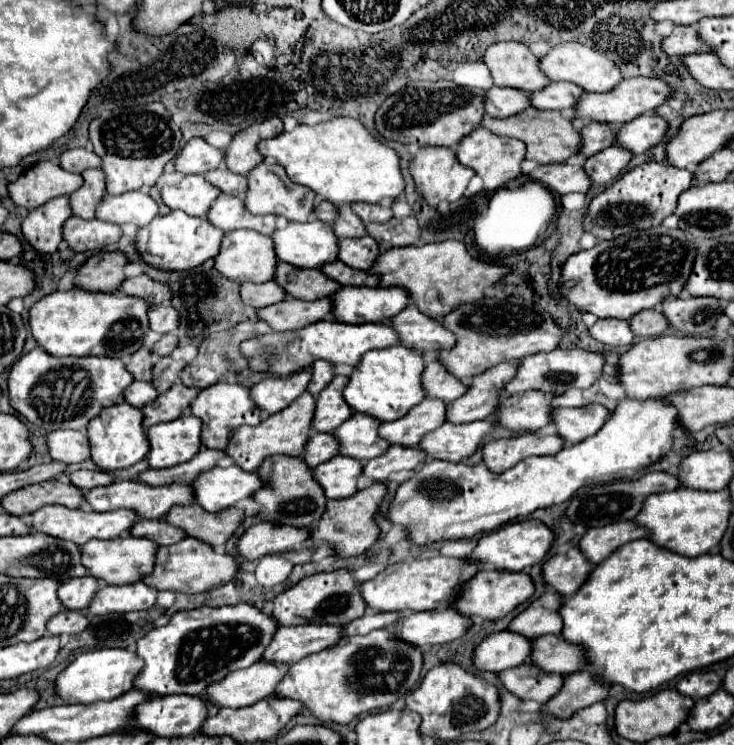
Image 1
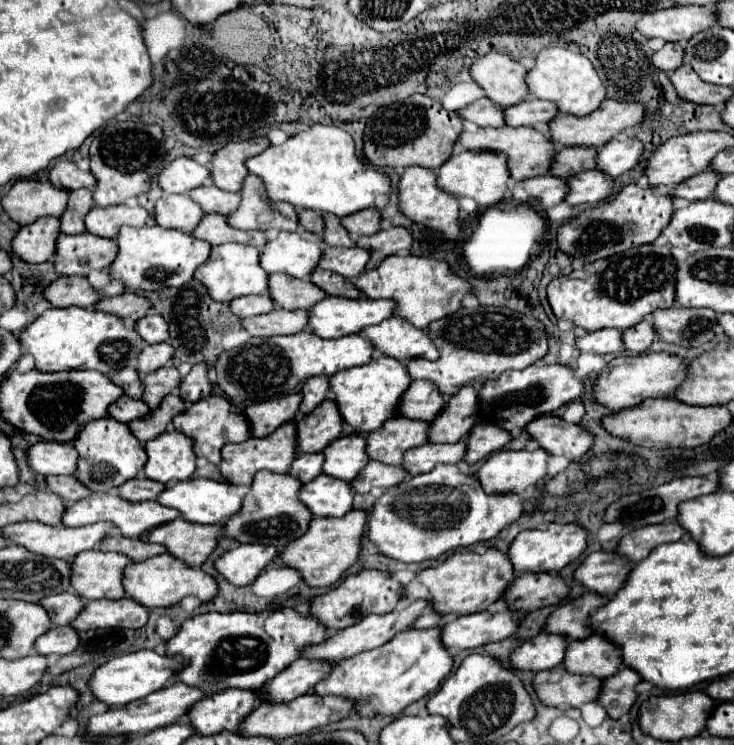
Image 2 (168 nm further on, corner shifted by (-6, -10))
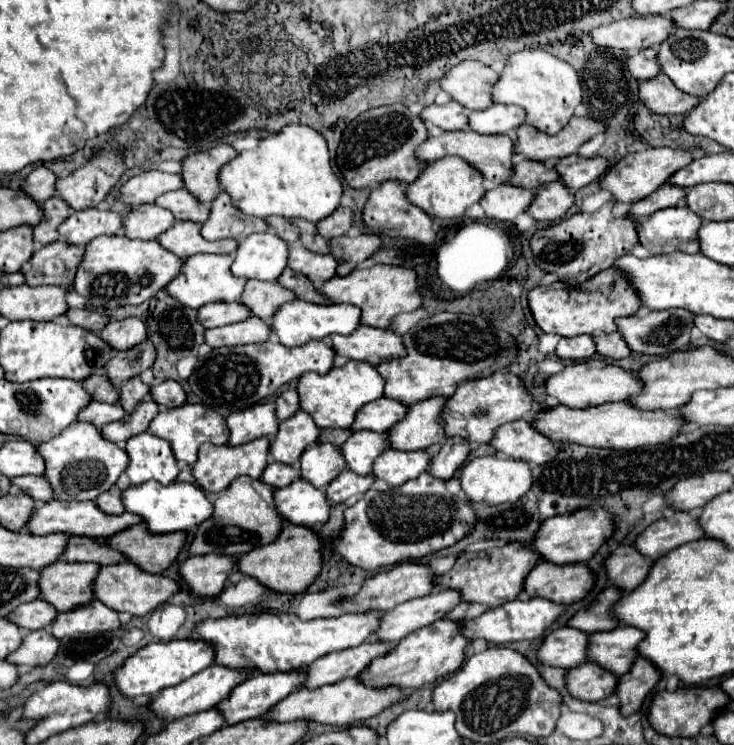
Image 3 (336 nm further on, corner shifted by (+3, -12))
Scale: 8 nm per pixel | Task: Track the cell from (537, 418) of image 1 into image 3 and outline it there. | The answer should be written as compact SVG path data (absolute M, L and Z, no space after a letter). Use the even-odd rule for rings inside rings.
M446 438L442 444L442 450L436 454L436 458L432 458L430 472L442 480L452 478L456 470L464 466L470 452L472 452L472 444L460 438Z

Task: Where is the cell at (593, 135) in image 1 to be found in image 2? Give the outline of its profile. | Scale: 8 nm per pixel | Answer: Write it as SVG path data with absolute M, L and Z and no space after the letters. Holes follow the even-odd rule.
M581 146L561 148L553 156L549 174L557 176L557 178L569 178L583 170L589 170L589 168L593 168L593 154L595 154L595 148L581 148Z

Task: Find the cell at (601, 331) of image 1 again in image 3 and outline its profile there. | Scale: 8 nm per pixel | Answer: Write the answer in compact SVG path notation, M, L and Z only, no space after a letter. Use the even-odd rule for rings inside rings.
M582 334L576 338L560 338L556 346L558 358L568 360L588 360L596 354L596 344L592 344L592 334Z

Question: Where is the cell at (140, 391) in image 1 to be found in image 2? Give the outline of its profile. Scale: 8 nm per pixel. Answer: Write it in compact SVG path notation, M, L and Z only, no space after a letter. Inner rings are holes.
M117 398L111 406L109 406L109 416L113 416L115 420L119 422L125 422L129 424L131 420L137 420L137 418L143 418L145 414L149 412L149 408L145 406L145 402L141 400L131 400L131 398Z

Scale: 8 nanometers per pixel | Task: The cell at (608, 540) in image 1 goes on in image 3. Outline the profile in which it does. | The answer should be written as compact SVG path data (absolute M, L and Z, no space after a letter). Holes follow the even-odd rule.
M676 512L670 518L650 524L636 538L636 550L646 558L656 560L682 544L700 540L702 536L704 532L698 526L698 512Z

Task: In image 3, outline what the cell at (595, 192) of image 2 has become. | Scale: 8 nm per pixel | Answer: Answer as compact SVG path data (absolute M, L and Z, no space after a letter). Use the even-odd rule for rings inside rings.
M560 182L542 184L528 212L536 220L558 220L574 206L574 192L568 192Z

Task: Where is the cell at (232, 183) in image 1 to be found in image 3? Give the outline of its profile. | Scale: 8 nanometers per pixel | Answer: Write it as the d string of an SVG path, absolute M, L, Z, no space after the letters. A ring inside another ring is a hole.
M186 188L160 196L156 200L156 204L172 210L176 220L192 220L198 224L204 224L208 220L208 212L210 212L210 204L200 204L200 200L196 200Z

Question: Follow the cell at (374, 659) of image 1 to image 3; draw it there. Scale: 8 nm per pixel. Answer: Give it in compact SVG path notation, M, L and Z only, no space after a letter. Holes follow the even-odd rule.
M436 620L436 624L428 628L420 628L420 632L412 632L396 644L390 652L374 658L368 668L358 674L368 688L388 688L398 686L402 690L418 690L422 684L436 682L452 672L456 672L464 660L464 648L468 640L458 632L458 622Z

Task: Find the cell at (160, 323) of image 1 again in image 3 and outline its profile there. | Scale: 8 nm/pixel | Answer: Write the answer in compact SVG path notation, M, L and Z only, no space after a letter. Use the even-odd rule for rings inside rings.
M124 318L124 320L112 320L102 332L100 336L112 344L112 348L116 350L128 350L136 344L142 344L144 340L148 340L148 332L146 332L146 324L140 318Z

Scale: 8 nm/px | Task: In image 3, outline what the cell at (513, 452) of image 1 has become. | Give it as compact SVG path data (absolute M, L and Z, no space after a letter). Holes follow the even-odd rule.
M482 456L482 458L470 460L462 468L460 482L462 482L464 494L472 502L488 502L496 506L524 496L524 492L528 492L528 488L532 486L532 470L528 464L524 464L524 460L508 460L506 456Z

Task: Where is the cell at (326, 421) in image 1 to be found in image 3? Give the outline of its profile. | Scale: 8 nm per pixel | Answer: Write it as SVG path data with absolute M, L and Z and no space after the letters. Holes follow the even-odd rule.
M296 412L292 418L280 422L280 432L272 440L270 454L274 460L296 466L300 462L302 452L316 444L320 430L312 424L312 416L308 412Z

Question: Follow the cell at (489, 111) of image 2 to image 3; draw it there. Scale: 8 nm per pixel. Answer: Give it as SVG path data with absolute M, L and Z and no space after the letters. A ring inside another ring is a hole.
M450 102L446 106L426 106L422 110L422 120L432 122L444 130L464 130L468 128L468 110L462 104Z

